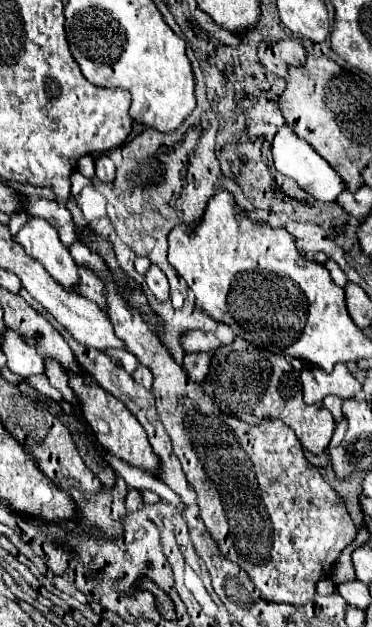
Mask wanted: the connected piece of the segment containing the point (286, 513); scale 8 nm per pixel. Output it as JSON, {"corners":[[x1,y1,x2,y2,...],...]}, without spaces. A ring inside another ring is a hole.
{"corners":[[110,288,106,298,114,334,142,366,150,368,154,376,152,392,156,398,158,416,172,440,174,454,182,464,188,484,198,496,200,518,220,546,222,554,238,564,266,598,292,606,302,606,312,600,316,594,316,582,330,576,330,568,340,552,356,538,356,526,350,520,342,498,336,496,330,484,324,482,320,472,306,460,296,434,284,422,264,420,262,424,250,426,220,412,212,396,208,396,198,382,190,380,182,366,174,362,160,338,152,334,144,318,132,314,132,310,128,310,128,306,116,298,116,290]]}

